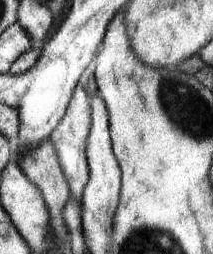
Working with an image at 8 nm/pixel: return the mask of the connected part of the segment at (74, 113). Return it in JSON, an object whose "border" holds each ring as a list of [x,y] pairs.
{"border":[[[79,82],[73,90],[66,112],[49,137],[54,143],[61,169],[70,187],[71,196],[79,201],[90,176],[86,158],[86,143],[91,129],[91,114],[90,97],[87,95],[84,83]]]}

